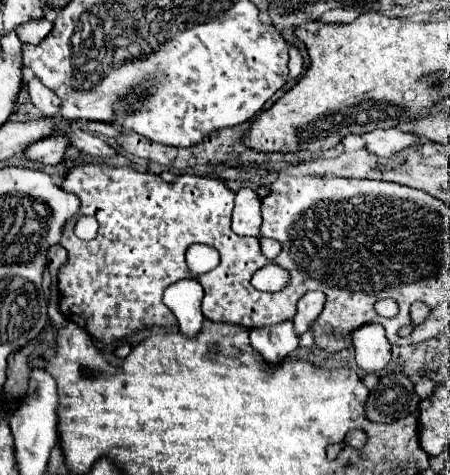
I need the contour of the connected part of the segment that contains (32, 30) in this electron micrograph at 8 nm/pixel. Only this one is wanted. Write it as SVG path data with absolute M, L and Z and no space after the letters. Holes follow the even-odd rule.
M34 20L34 22L26 22L18 28L20 32L20 38L24 44L38 44L42 42L54 28L54 22L52 20ZM40 38L40 40L38 40ZM32 40L38 40L38 42L32 42Z

